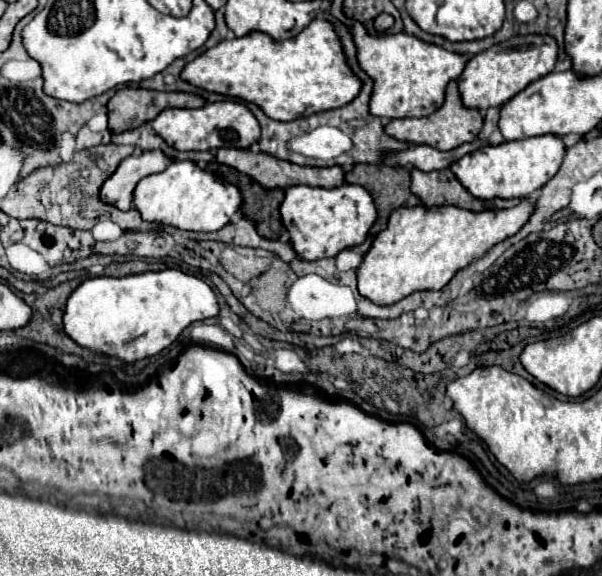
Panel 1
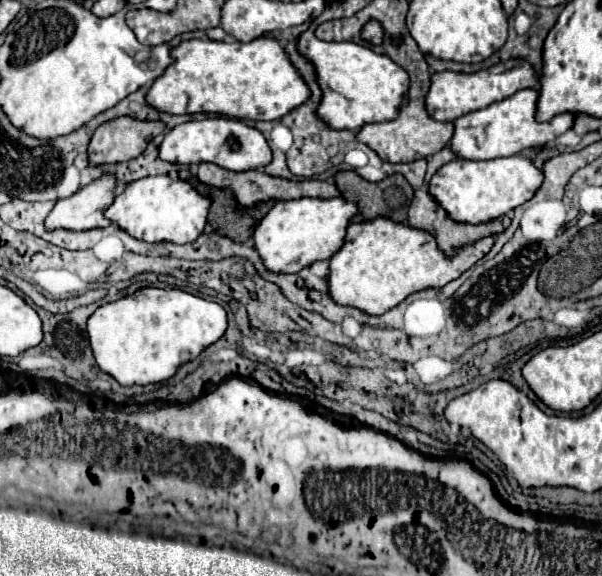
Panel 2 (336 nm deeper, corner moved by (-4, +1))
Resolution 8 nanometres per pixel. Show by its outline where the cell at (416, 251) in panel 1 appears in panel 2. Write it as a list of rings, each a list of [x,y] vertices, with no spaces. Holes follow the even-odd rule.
[[[385,216],[351,224],[347,228],[343,248],[331,258],[329,292],[337,304],[355,306],[369,314],[385,314],[403,302],[409,294],[425,288],[443,288],[447,282],[459,278],[477,260],[481,260],[495,244],[493,236],[465,244],[453,256],[445,256],[427,230],[409,224],[397,224]]]

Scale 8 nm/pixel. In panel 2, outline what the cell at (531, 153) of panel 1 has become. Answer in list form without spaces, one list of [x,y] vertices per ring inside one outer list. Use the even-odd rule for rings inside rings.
[[[519,154],[483,162],[457,158],[437,170],[437,174],[431,178],[429,192],[449,212],[449,216],[453,216],[453,220],[467,224],[481,224],[485,220],[505,216],[517,206],[529,202],[541,184],[543,184],[543,170],[537,168],[531,158]]]

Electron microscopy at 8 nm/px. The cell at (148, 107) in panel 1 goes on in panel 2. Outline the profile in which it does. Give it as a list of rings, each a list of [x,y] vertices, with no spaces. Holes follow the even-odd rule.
[[[119,116],[109,122],[103,122],[89,144],[89,162],[91,164],[113,164],[125,162],[139,156],[147,142],[157,134],[165,132],[161,120],[137,120],[133,116]]]

